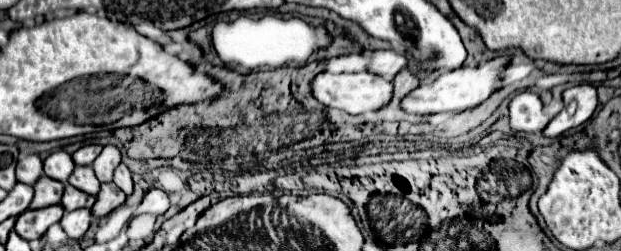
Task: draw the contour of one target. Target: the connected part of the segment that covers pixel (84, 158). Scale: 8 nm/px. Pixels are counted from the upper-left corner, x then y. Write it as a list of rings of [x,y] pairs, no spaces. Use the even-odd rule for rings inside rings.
[[[85,145],[73,153],[73,161],[77,165],[91,165],[97,159],[97,155],[101,153],[101,149],[103,149],[101,145]]]

